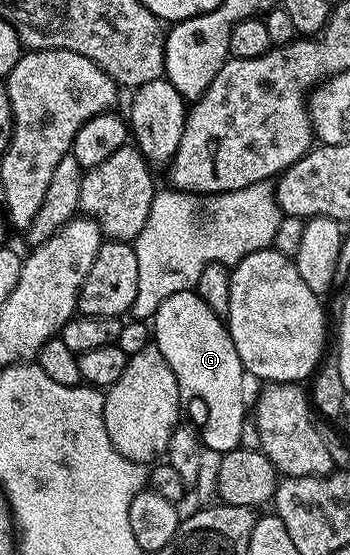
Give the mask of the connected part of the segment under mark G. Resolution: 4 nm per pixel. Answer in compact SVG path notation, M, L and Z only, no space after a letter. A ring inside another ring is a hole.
M196 289L175 292L173 296L168 296L167 299L163 300L163 302L159 304L158 310L154 312L151 319L151 338L159 348L159 352L163 352L163 360L167 360L167 364L171 364L171 372L175 372L175 384L179 384L179 392L181 393L182 399L196 400L205 411L205 423L203 423L199 428L202 447L206 450L214 450L222 455L238 449L238 447L241 446L243 424L247 420L247 406L245 410L245 381L247 381L247 375L245 373L245 365L243 365L239 360L239 352L235 352L235 344L229 335L229 328L226 319L222 317L222 315L211 312L211 308L207 308L205 301L197 295Z

